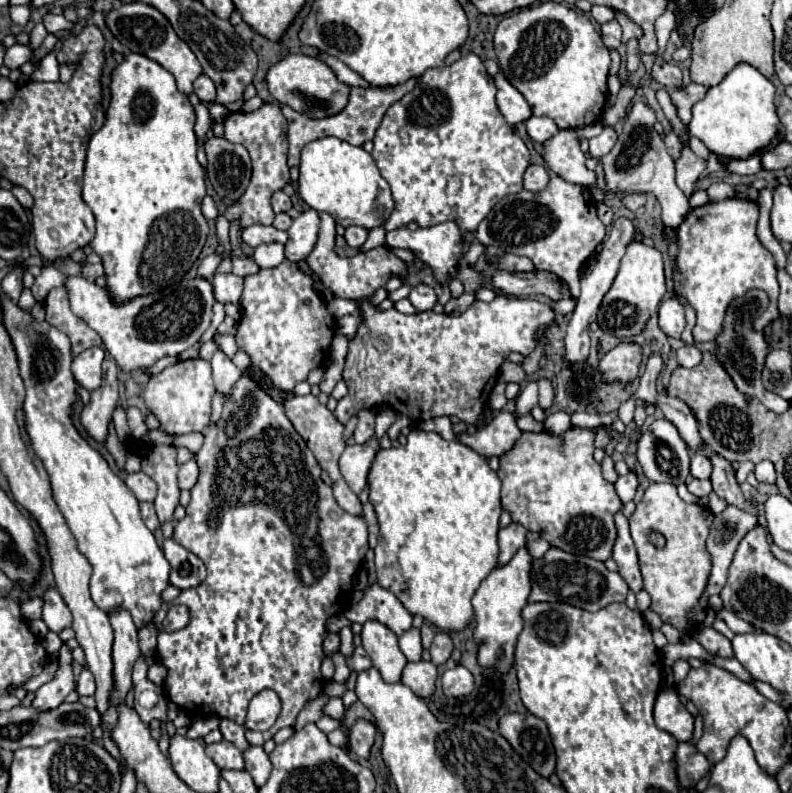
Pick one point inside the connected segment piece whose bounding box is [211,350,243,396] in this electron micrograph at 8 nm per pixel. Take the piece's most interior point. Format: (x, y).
(225, 373)

